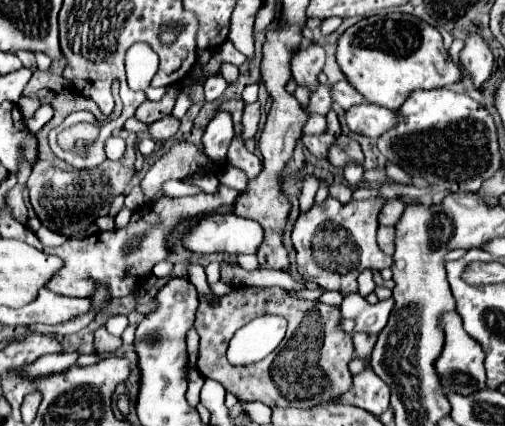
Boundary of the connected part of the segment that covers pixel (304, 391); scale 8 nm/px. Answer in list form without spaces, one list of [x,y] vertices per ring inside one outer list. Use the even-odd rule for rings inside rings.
[[[266,287],[266,289],[234,289],[230,295],[220,297],[218,307],[210,307],[206,301],[200,303],[198,311],[196,311],[196,331],[200,335],[200,353],[198,353],[198,361],[196,361],[196,369],[200,371],[202,377],[214,379],[218,383],[224,385],[224,389],[228,393],[234,393],[238,397],[240,403],[250,403],[250,401],[262,401],[268,407],[314,407],[322,401],[332,401],[334,397],[338,397],[340,393],[348,391],[352,387],[352,375],[348,371],[348,363],[354,357],[354,345],[352,345],[352,335],[344,333],[338,329],[338,321],[342,319],[340,309],[338,307],[330,307],[330,305],[322,305],[316,301],[298,301],[292,299],[288,295],[288,291],[280,289],[280,287]],[[256,315],[280,315],[288,321],[288,335],[284,337],[284,341],[280,343],[280,347],[270,353],[266,359],[254,363],[254,365],[244,365],[244,367],[232,367],[226,359],[226,347],[228,341],[232,339],[232,335],[246,325],[248,321],[252,321]]]

